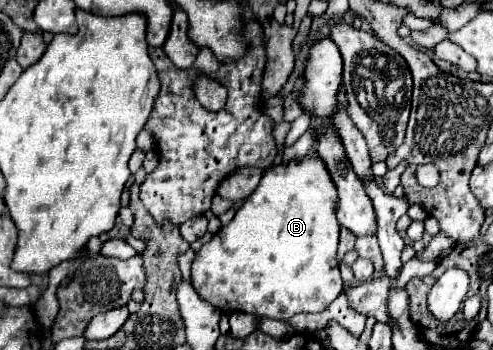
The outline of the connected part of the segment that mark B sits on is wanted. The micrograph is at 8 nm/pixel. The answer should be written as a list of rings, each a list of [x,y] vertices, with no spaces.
[[[309,154],[287,166],[279,164],[265,170],[259,186],[235,212],[233,220],[195,254],[191,266],[191,284],[195,292],[215,308],[231,308],[275,320],[289,320],[299,312],[325,310],[343,290],[337,266],[341,226],[333,214],[335,198],[337,190],[333,190],[329,172],[325,172],[325,164],[317,160],[317,154]]]

